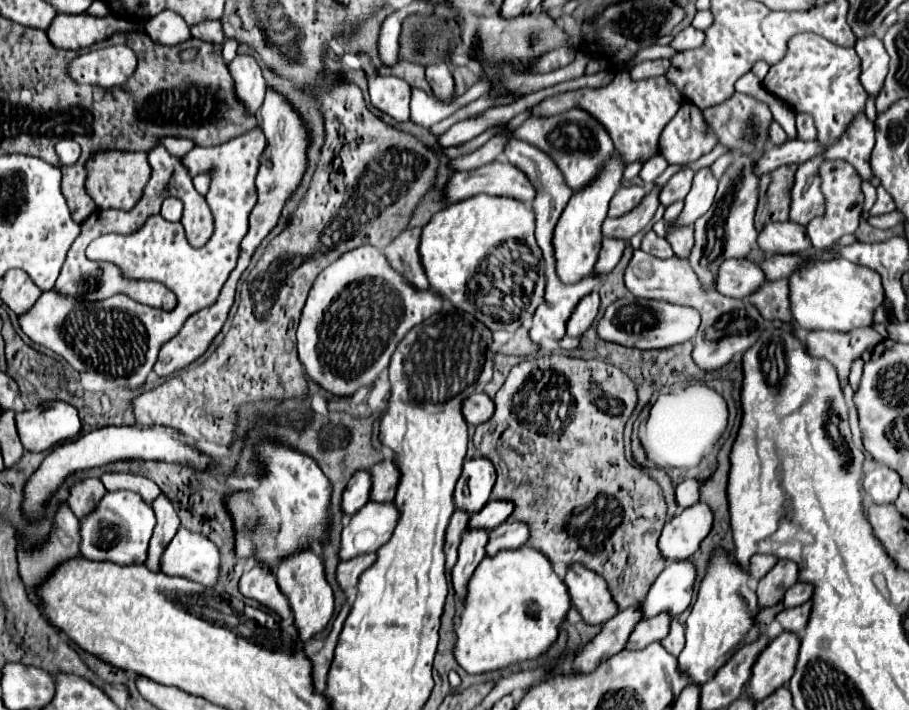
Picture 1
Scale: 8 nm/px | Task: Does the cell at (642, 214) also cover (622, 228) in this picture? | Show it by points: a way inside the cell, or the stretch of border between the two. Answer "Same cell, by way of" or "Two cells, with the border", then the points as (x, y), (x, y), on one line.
Same cell, by way of (633, 220)

